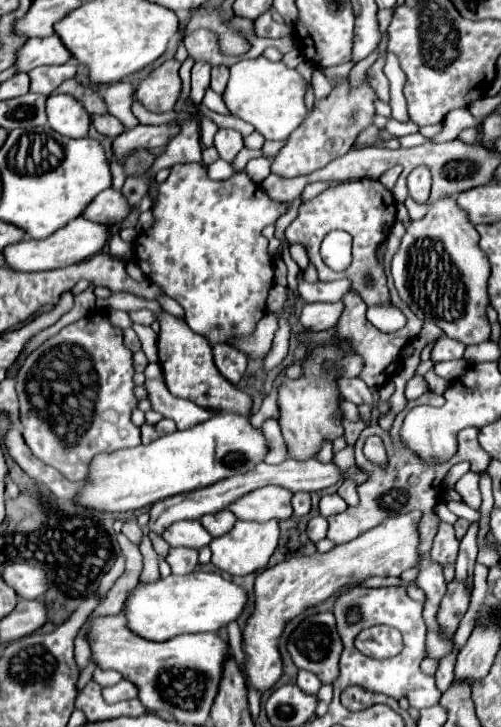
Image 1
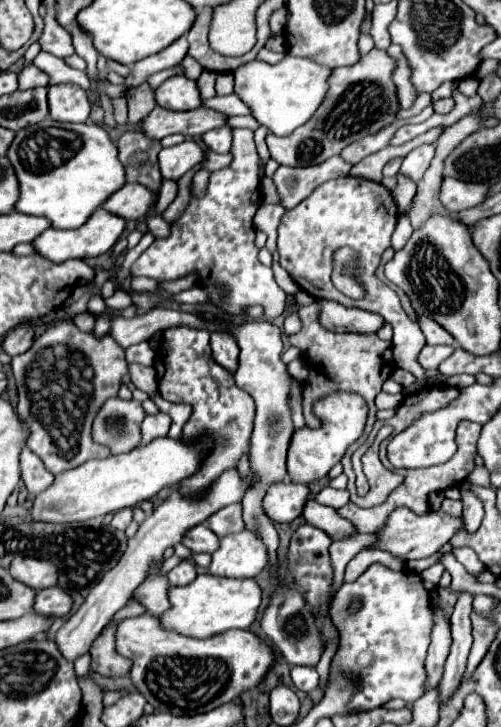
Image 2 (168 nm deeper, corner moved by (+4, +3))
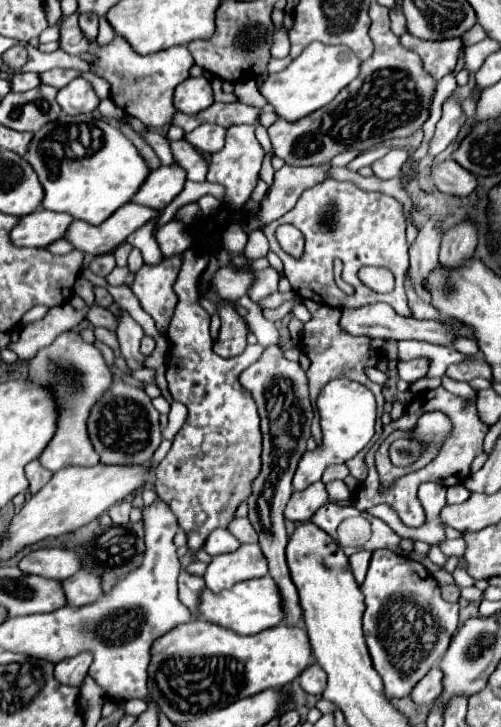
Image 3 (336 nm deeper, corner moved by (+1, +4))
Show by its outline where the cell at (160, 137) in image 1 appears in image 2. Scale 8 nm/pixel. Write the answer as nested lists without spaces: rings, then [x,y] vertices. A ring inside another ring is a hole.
[[[155,106],[153,112],[143,120],[143,130],[147,132],[147,136],[161,140],[169,134],[201,136],[207,130],[221,128],[225,124],[227,124],[227,116],[207,106],[187,112],[171,112],[161,106]]]

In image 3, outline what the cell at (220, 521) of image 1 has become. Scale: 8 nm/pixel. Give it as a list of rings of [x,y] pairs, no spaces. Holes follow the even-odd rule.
[[[234,517],[232,523],[228,525],[228,531],[240,541],[240,543],[256,543],[256,531],[248,523],[246,517]]]

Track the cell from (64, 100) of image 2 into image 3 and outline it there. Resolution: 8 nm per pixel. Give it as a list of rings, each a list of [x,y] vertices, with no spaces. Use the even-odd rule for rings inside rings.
[[[78,77],[78,79],[74,79],[72,83],[68,83],[66,87],[62,87],[62,89],[58,91],[56,101],[58,101],[58,105],[62,107],[62,111],[64,111],[66,115],[90,113],[90,111],[94,111],[94,109],[98,107],[98,103],[100,103],[100,99],[98,99],[98,95],[94,93],[92,85],[90,85],[86,79],[82,79],[82,77]]]

